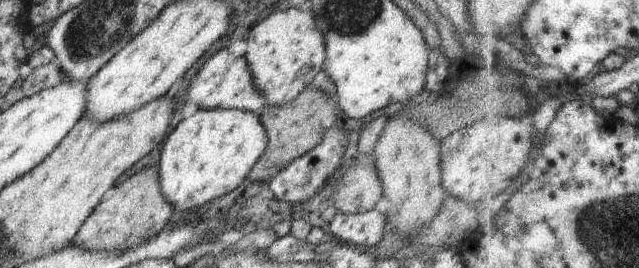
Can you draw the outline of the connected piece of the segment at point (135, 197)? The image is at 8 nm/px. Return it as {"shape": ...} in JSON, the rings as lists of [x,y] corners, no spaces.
{"shape":[[[157,167],[144,168],[120,185],[113,186],[74,236],[74,246],[96,252],[126,252],[158,235],[172,218],[174,206],[160,190]]]}

